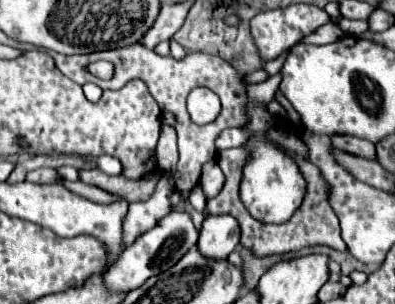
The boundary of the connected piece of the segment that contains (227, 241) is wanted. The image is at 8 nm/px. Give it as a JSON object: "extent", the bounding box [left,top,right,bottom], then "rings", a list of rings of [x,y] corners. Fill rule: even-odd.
{"extent":[197,215,241,259],"rings":[[[207,215],[201,227],[197,247],[205,257],[221,259],[239,245],[241,229],[235,217],[231,215]]]}

